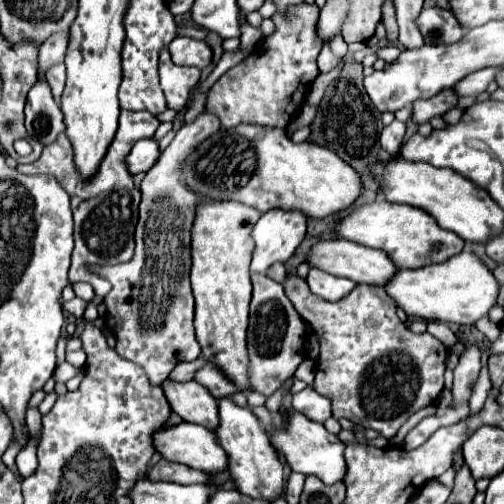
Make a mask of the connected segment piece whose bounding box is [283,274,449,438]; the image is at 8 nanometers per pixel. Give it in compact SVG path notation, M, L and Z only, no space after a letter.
M289 274L283 286L295 310L321 340L313 388L331 400L337 420L347 418L393 438L411 414L439 400L449 350L429 332L411 332L397 318L395 302L383 288L359 284L345 298L329 302L315 296L299 276Z

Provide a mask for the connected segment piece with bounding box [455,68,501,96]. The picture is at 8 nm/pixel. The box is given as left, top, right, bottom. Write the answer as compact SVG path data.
M483 68L479 72L473 72L471 76L465 76L465 80L461 80L455 86L455 92L459 92L459 96L477 96L487 90L487 86L495 80L495 74L499 70L501 68Z

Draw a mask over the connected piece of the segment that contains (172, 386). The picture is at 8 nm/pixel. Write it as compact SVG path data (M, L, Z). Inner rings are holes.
M165 380L163 384L165 396L173 408L175 414L179 414L185 422L203 424L205 428L215 430L219 424L217 416L217 400L211 396L211 392L201 386L199 382L173 382Z

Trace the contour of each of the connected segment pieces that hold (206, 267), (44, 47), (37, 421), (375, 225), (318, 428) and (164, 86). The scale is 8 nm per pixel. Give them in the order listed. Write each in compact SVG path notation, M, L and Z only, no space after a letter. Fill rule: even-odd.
M201 196L191 228L191 288L195 296L195 330L201 344L201 356L207 356L209 362L221 366L239 390L247 390L245 332L253 290L249 278L251 228L259 216L261 212L257 208L241 202Z
M57 32L41 44L41 48L39 48L39 78L43 78L43 70L47 70L51 64L63 62L65 48L67 48L65 32Z
M29 408L27 414L25 414L25 422L29 426L29 434L35 436L41 432L41 414L37 408Z
M373 202L357 206L347 218L335 226L337 236L387 252L399 268L421 268L435 262L445 262L463 250L463 240L449 230L443 230L431 214L409 204Z
M295 410L291 412L291 418L281 428L281 432L271 436L271 442L279 452L285 454L285 460L293 472L301 472L305 476L313 474L323 484L335 484L335 482L343 480L347 474L347 464L345 464L345 456L343 456L345 444L335 434L327 432L323 424L307 420L303 414L295 412Z
M163 48L159 54L159 76L161 76L161 90L165 94L167 108L179 112L189 100L191 90L199 84L201 68L187 68L173 64L169 50Z

